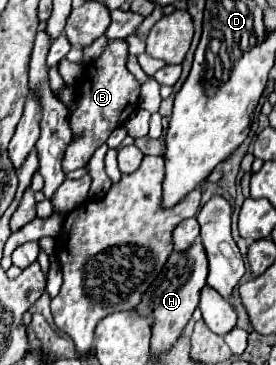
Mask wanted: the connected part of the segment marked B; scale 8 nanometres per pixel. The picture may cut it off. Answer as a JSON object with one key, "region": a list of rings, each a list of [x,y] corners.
{"region":[[[110,40],[102,56],[96,58],[78,80],[78,96],[76,96],[78,108],[76,112],[70,114],[70,128],[76,134],[76,138],[72,140],[72,144],[64,154],[62,160],[64,174],[86,166],[94,150],[106,142],[110,132],[138,108],[140,84],[128,72],[126,60],[128,60],[128,44],[124,44],[122,40]]]}

